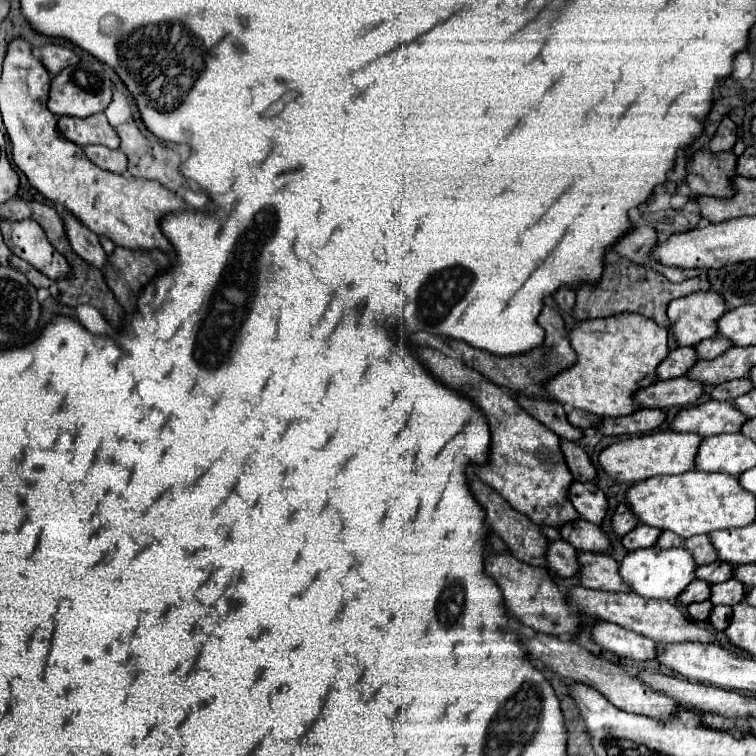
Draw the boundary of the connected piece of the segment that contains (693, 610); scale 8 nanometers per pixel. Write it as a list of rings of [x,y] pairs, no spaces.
[[[706,600],[706,602],[698,602],[698,604],[690,604],[688,606],[688,614],[692,620],[696,622],[702,622],[710,616],[710,610],[712,610],[712,604]]]

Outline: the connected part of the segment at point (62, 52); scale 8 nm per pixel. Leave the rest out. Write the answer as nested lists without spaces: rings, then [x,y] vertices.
[[[46,44],[40,48],[40,54],[42,54],[40,60],[46,64],[52,76],[56,76],[62,68],[80,62],[80,56],[70,46],[64,44]]]

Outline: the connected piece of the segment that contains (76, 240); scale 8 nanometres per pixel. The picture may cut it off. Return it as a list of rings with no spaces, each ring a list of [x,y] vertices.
[[[68,214],[68,224],[66,224],[66,234],[68,240],[74,248],[74,252],[88,260],[92,266],[96,266],[98,270],[104,270],[108,266],[108,254],[104,252],[98,236],[94,232],[88,232],[88,228],[84,228],[74,216]]]

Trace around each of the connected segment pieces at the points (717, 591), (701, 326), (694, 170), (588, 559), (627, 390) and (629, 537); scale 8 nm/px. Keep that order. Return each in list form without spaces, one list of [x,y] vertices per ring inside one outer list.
[[[730,578],[726,582],[712,584],[712,588],[710,588],[710,602],[714,606],[718,606],[718,604],[734,606],[734,604],[738,604],[738,602],[744,600],[744,592],[746,592],[746,588],[738,580]]]
[[[694,292],[684,298],[676,298],[668,304],[670,330],[678,346],[694,346],[700,340],[706,340],[716,334],[716,320],[726,312],[726,304],[716,292]]]
[[[698,150],[694,152],[688,162],[686,162],[686,186],[690,188],[692,194],[702,194],[702,196],[732,196],[730,190],[730,176],[734,174],[736,166],[736,156],[732,152],[710,152],[710,150]]]
[[[576,552],[578,558],[578,580],[582,586],[592,590],[628,592],[618,574],[618,562],[604,552]]]
[[[622,312],[622,314],[608,316],[608,318],[590,318],[590,320],[576,322],[568,330],[568,338],[570,338],[570,344],[576,352],[576,362],[570,368],[552,376],[546,382],[546,390],[558,402],[568,404],[572,408],[592,412],[596,416],[616,418],[616,416],[626,416],[628,412],[634,412],[638,406],[632,402],[632,394],[638,388],[656,382],[656,374],[654,374],[656,364],[660,364],[660,360],[664,360],[664,356],[668,354],[668,332],[666,332],[666,328],[660,328],[654,320],[648,320],[646,316],[640,316],[634,312]]]
[[[638,524],[634,530],[630,530],[626,536],[622,536],[622,546],[626,550],[638,550],[638,548],[648,548],[654,546],[660,536],[658,528],[648,528]]]

